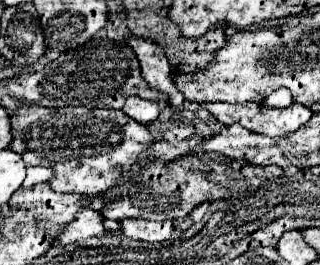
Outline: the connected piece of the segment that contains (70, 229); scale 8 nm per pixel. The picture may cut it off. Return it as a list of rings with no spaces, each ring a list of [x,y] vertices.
[[[83,209],[77,213],[77,217],[65,227],[65,231],[59,235],[59,241],[63,245],[69,243],[77,243],[81,239],[89,239],[89,237],[101,237],[107,233],[107,227],[103,225],[105,219],[101,215],[101,211],[95,209]]]

